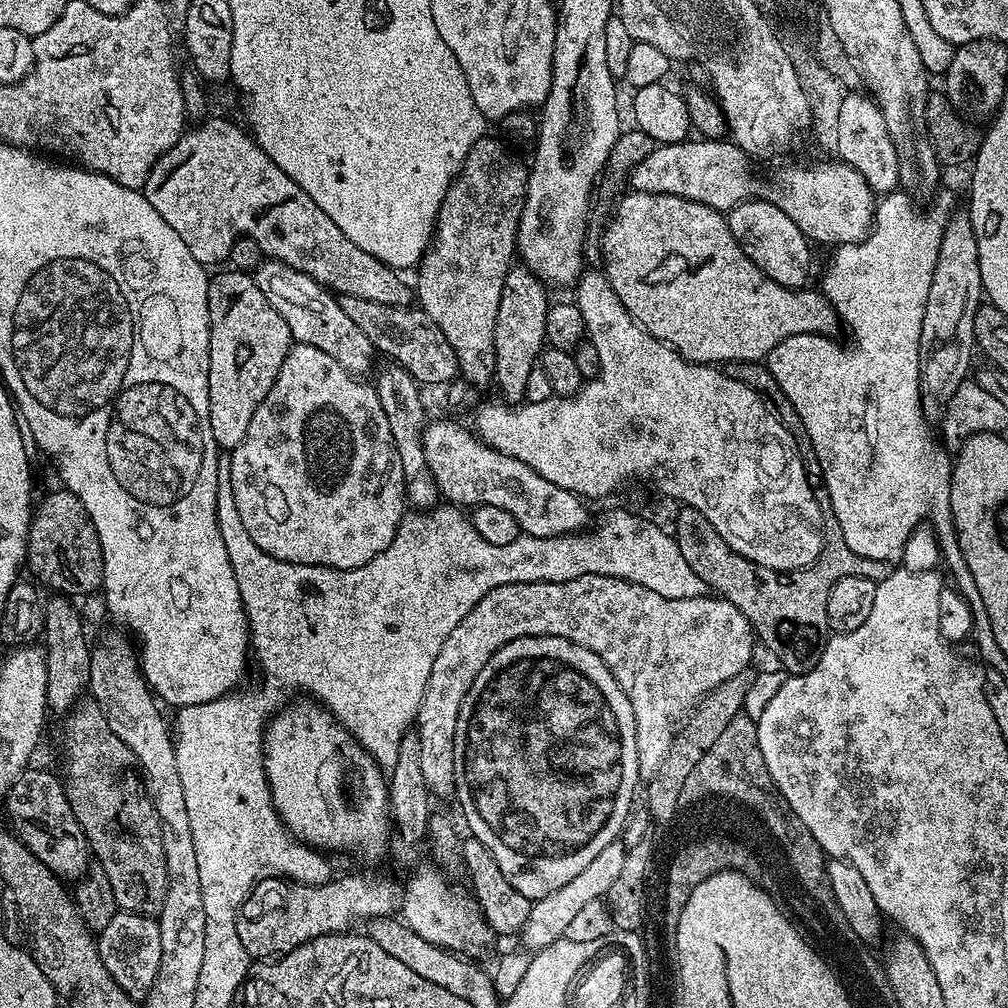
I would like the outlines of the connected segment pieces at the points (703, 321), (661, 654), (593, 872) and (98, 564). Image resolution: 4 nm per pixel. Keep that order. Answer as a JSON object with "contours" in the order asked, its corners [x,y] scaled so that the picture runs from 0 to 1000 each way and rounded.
{"contours":[[[[623,188],[614,195],[607,212],[607,219],[604,220],[603,227],[599,230],[599,238],[597,237],[597,269],[599,275],[603,277],[609,292],[613,292],[617,304],[621,304],[624,312],[650,337],[663,341],[669,348],[675,350],[677,355],[681,355],[689,361],[705,361],[707,363],[735,361],[741,357],[754,359],[761,355],[768,347],[768,343],[772,343],[772,339],[776,339],[781,333],[807,329],[813,333],[828,334],[830,332],[829,328],[834,328],[833,313],[829,311],[824,300],[817,295],[816,289],[800,290],[801,288],[787,288],[766,279],[760,271],[757,271],[740,254],[733,241],[729,238],[728,232],[725,231],[719,211],[713,210],[711,206],[705,206],[696,200],[673,196],[669,192],[649,192]]],[[[577,569],[577,573],[569,573],[565,577],[542,577],[539,575],[538,577],[522,577],[521,579],[493,579],[490,585],[486,585],[486,589],[482,589],[482,593],[478,593],[478,597],[474,597],[474,601],[470,601],[470,605],[466,605],[466,609],[462,609],[462,613],[458,613],[458,617],[454,617],[454,621],[450,621],[450,625],[446,625],[442,637],[438,637],[438,645],[435,645],[435,653],[431,653],[431,662],[427,665],[427,674],[423,677],[423,685],[419,688],[417,703],[411,715],[411,729],[415,732],[415,756],[419,759],[419,772],[423,772],[423,780],[430,791],[451,791],[450,724],[454,720],[454,704],[458,700],[466,681],[470,681],[470,673],[474,673],[478,661],[482,661],[482,657],[486,657],[486,653],[495,643],[519,631],[562,633],[565,637],[593,649],[593,653],[597,653],[597,657],[601,657],[605,669],[609,669],[617,688],[621,688],[621,692],[625,692],[625,700],[629,704],[629,724],[633,736],[633,760],[635,761],[636,775],[639,776],[646,774],[647,770],[653,766],[657,753],[661,752],[677,715],[684,709],[688,699],[703,687],[707,687],[712,681],[716,681],[716,677],[728,673],[728,669],[737,667],[743,662],[742,658],[746,655],[746,635],[748,639],[746,622],[740,611],[736,609],[736,605],[732,605],[732,601],[706,589],[696,593],[657,593],[657,589],[649,589],[649,585],[641,585],[641,581],[633,581],[629,577],[621,577],[619,573],[605,573],[597,569]]],[[[612,831],[605,835],[605,839],[601,839],[601,843],[596,843],[592,847],[589,855],[585,855],[585,859],[580,859],[573,868],[565,871],[562,879],[554,879],[554,883],[528,894],[525,910],[514,926],[514,933],[524,937],[520,938],[523,943],[531,946],[549,937],[551,933],[560,932],[562,919],[565,919],[565,914],[573,907],[573,903],[577,903],[577,899],[581,899],[581,895],[602,890],[605,879],[609,879],[609,874],[617,863],[617,855],[621,855],[622,846],[623,841],[615,831]]],[[[66,486],[52,488],[44,497],[35,501],[32,518],[28,521],[27,566],[32,566],[31,574],[37,580],[45,579],[53,588],[63,589],[68,593],[87,591],[90,587],[98,588],[103,577],[103,559],[101,558],[101,542],[97,538],[97,526],[93,526],[93,518],[89,510],[85,510],[85,502],[73,489]]]]}

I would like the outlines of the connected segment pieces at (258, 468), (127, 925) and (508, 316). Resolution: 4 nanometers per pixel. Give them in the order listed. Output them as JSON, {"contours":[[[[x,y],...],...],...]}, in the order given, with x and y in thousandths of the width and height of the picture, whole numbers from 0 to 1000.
{"contours":[[[[291,340],[290,346],[284,351],[284,359],[280,359],[280,367],[276,367],[272,383],[268,383],[268,391],[260,395],[256,407],[252,407],[252,415],[248,415],[248,427],[244,427],[244,435],[240,435],[238,441],[229,445],[230,457],[227,460],[225,457],[224,467],[232,486],[236,510],[240,513],[240,522],[244,522],[244,530],[252,534],[261,548],[267,548],[280,558],[311,560],[320,563],[354,563],[375,554],[375,550],[382,548],[387,538],[391,538],[391,530],[399,515],[399,473],[395,442],[391,442],[391,431],[387,431],[387,419],[383,415],[383,407],[379,407],[379,399],[372,384],[361,377],[364,376],[343,368],[335,359],[331,359],[327,351],[319,351],[319,347],[307,341]]],[[[116,904],[111,912],[100,920],[96,928],[96,940],[101,956],[117,978],[131,992],[144,993],[156,972],[160,957],[160,923],[158,916],[149,909],[136,905]]],[[[508,264],[505,265],[504,271],[502,272],[502,280],[498,284],[498,300],[494,300],[494,319],[490,319],[490,347],[492,348],[492,372],[490,374],[491,384],[496,384],[496,389],[501,398],[505,402],[512,403],[520,397],[520,392],[522,391],[522,379],[526,376],[526,367],[528,365],[533,364],[534,354],[537,349],[540,348],[542,344],[542,313],[544,310],[544,305],[546,303],[546,296],[544,296],[543,292],[540,291],[542,289],[542,283],[539,278],[535,278],[531,272],[528,271],[524,266],[519,264]]]]}

